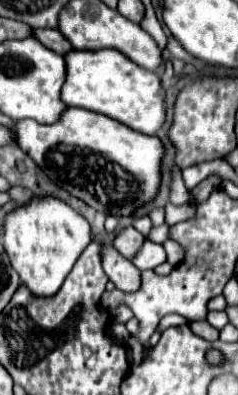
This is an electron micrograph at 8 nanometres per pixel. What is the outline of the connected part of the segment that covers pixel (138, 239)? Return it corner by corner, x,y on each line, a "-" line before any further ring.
124,227
116,233
116,237
112,239
112,247
124,255
128,259
128,255
132,255
132,251
136,251
136,247
140,247
140,243
144,243
144,235
138,233
134,227

